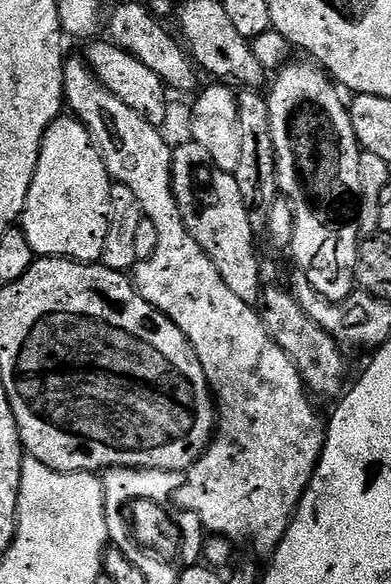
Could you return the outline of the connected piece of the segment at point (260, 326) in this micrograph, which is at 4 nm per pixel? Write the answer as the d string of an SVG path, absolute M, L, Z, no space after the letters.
M67 58L66 68L64 69L64 93L66 94L64 103L68 108L69 114L73 118L79 119L90 130L90 136L94 139L94 147L102 154L102 160L108 169L111 180L114 183L126 183L128 189L132 189L132 193L136 193L136 201L140 201L143 216L150 219L152 225L156 225L156 253L152 253L150 259L140 259L134 264L132 272L134 288L140 293L140 297L144 297L144 301L148 301L148 305L152 305L160 313L164 313L177 325L180 333L184 333L184 337L188 337L196 357L200 357L200 365L204 369L204 377L210 386L210 394L214 397L216 404L214 434L203 455L190 466L189 471L185 472L185 490L187 492L190 491L189 510L197 513L203 528L207 532L210 531L209 534L211 536L229 539L231 544L234 545L239 545L238 543L251 543L260 554L266 555L265 557L273 556L274 550L280 545L280 541L292 521L294 510L298 507L298 502L302 500L302 494L308 489L308 485L314 476L314 471L318 468L318 462L326 444L327 424L324 422L324 419L318 416L318 411L314 408L313 403L315 400L312 398L311 392L306 390L306 382L303 381L301 373L296 369L294 362L288 357L288 353L284 353L284 349L280 349L280 345L268 333L266 322L262 319L261 314L251 304L240 301L240 297L236 297L236 293L232 293L232 289L228 289L228 285L224 285L224 277L220 277L220 273L216 269L216 265L212 265L208 253L204 253L204 249L200 249L200 245L196 245L196 237L192 237L192 233L188 233L188 229L182 220L182 214L178 208L178 202L174 196L174 186L172 185L172 169L170 166L174 160L174 153L171 144L166 144L165 137L161 135L163 132L159 128L153 127L148 121L144 121L144 117L140 117L140 113L136 113L136 109L128 109L128 105L124 105L124 101L120 101L113 93L106 90L93 71L90 70L85 58Z

